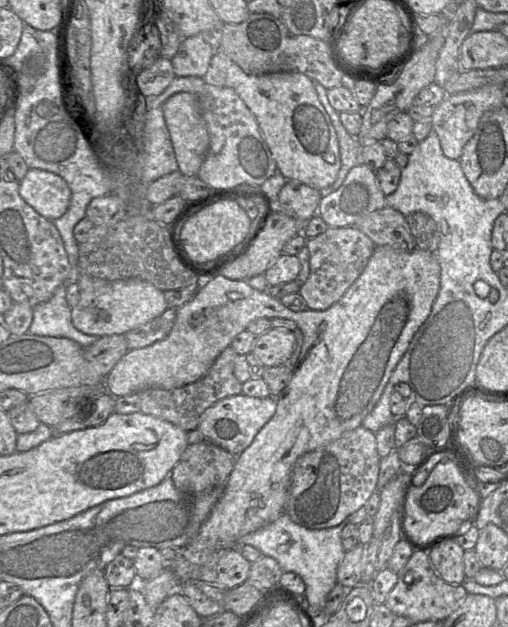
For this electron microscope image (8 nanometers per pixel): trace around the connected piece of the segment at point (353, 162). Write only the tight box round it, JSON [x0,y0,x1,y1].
[312,80,361,191]

